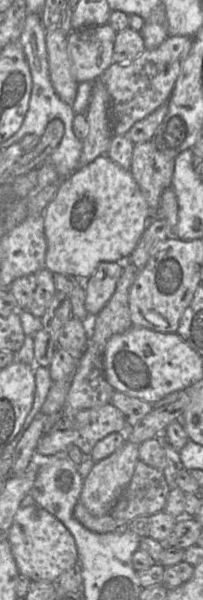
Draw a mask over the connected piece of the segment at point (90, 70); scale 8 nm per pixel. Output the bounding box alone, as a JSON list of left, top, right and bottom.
[68,23,116,83]

